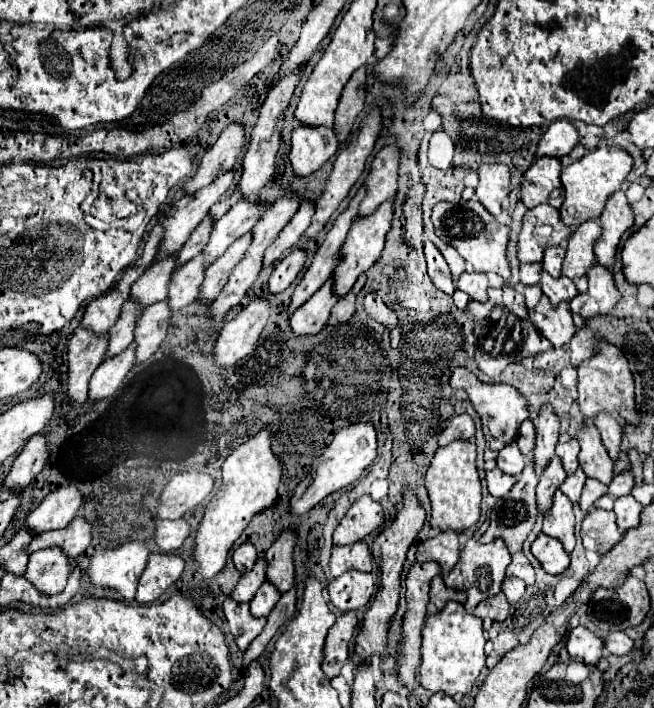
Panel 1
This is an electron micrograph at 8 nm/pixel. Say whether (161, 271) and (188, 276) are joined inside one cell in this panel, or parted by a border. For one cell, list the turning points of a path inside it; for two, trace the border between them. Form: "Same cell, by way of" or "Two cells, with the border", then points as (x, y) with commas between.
Two cells, with the border (167, 300), (168, 282), (170, 281), (170, 278), (172, 277), (173, 271), (175, 271), (175, 269)

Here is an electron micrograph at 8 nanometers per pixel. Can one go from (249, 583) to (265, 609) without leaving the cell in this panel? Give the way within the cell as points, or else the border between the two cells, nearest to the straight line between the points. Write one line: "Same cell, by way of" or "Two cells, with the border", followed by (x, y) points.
Two cells, with the border (249, 603), (256, 595), (258, 588), (267, 581)

